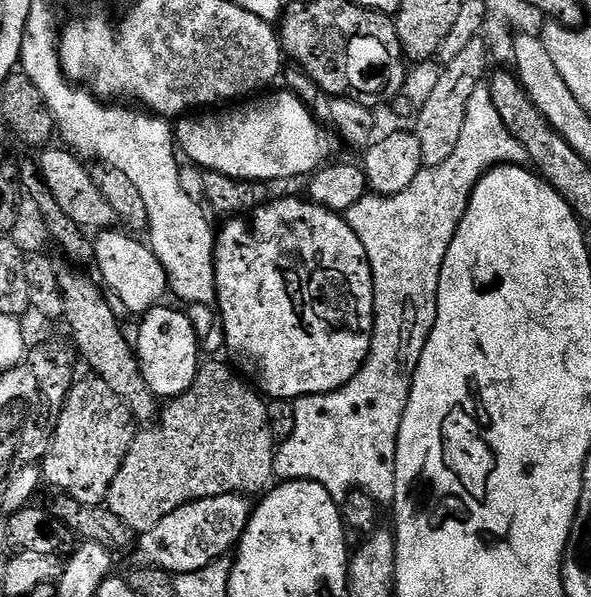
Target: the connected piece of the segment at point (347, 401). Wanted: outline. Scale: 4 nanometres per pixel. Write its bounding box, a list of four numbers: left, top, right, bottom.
[275,86,526,505]

